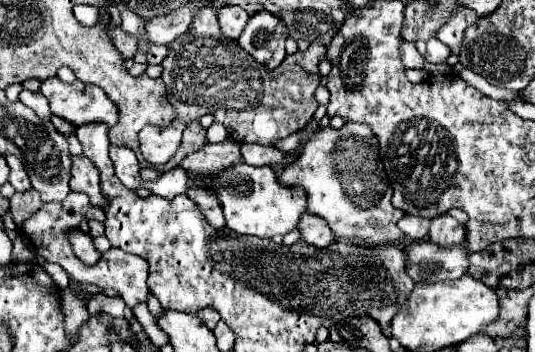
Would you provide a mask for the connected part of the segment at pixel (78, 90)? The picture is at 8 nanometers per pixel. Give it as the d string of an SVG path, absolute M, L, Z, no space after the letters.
M54 76L42 82L40 92L48 98L52 114L68 120L76 128L88 122L104 122L112 128L118 120L116 104L94 84L84 84L80 80L64 84Z

